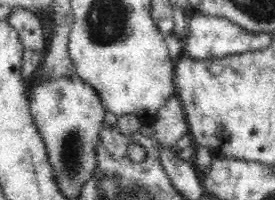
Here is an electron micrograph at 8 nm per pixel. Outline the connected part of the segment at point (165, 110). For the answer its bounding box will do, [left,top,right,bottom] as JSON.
[151,96,190,148]

